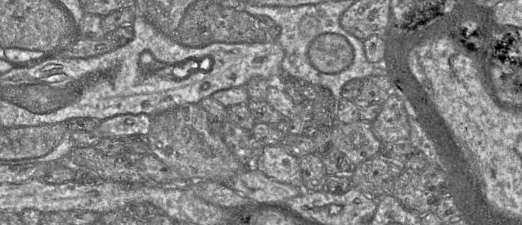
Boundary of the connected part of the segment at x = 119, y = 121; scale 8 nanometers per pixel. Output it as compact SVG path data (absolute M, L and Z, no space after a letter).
M121 114L98 123L103 137L123 139L131 135L147 136L152 117L147 114Z

